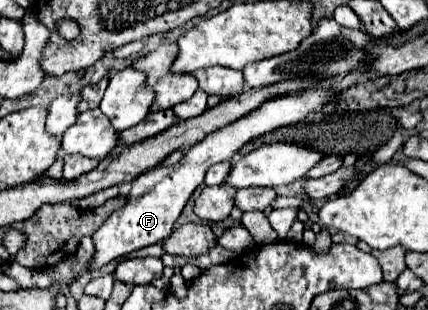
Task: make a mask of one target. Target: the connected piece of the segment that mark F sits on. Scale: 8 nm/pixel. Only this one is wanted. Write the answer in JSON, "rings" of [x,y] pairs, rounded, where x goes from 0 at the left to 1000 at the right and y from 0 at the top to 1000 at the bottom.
{"rings":[[[745,277],[736,290],[713,290],[713,297],[629,323],[600,361],[586,361],[582,374],[563,381],[554,400],[530,400],[526,413],[479,439],[479,452],[470,452],[470,458],[460,458],[460,471],[442,477],[442,490],[428,503],[428,516],[418,529],[409,529],[400,542],[371,535],[371,542],[357,542],[353,555],[329,561],[320,581],[311,581],[311,606],[297,632],[292,671],[264,684],[245,710],[245,723],[227,742],[227,755],[217,755],[227,813],[208,852],[208,871],[236,865],[241,852],[250,852],[278,826],[292,826],[301,813],[315,813],[334,794],[376,781],[386,761],[400,755],[409,710],[418,703],[423,677],[432,671],[432,658],[446,639],[446,626],[456,619],[456,606],[474,594],[479,555],[493,529],[540,516],[554,497],[554,484],[568,465],[577,465],[582,452],[614,439],[624,426],[638,426],[657,406],[703,394],[722,361],[750,361],[750,368],[783,361],[787,335],[778,329],[778,316],[783,316],[783,303],[769,303],[764,284]]]}

